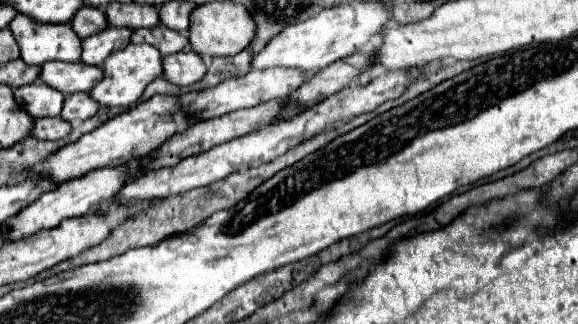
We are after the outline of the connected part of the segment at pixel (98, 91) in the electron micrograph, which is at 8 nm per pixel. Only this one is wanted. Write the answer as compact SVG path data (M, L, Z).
M130 43L128 47L112 53L104 61L102 71L104 71L104 77L90 91L90 97L94 101L98 101L100 105L104 105L104 107L130 107L140 99L146 85L162 75L162 55L152 45L134 45L134 43Z

